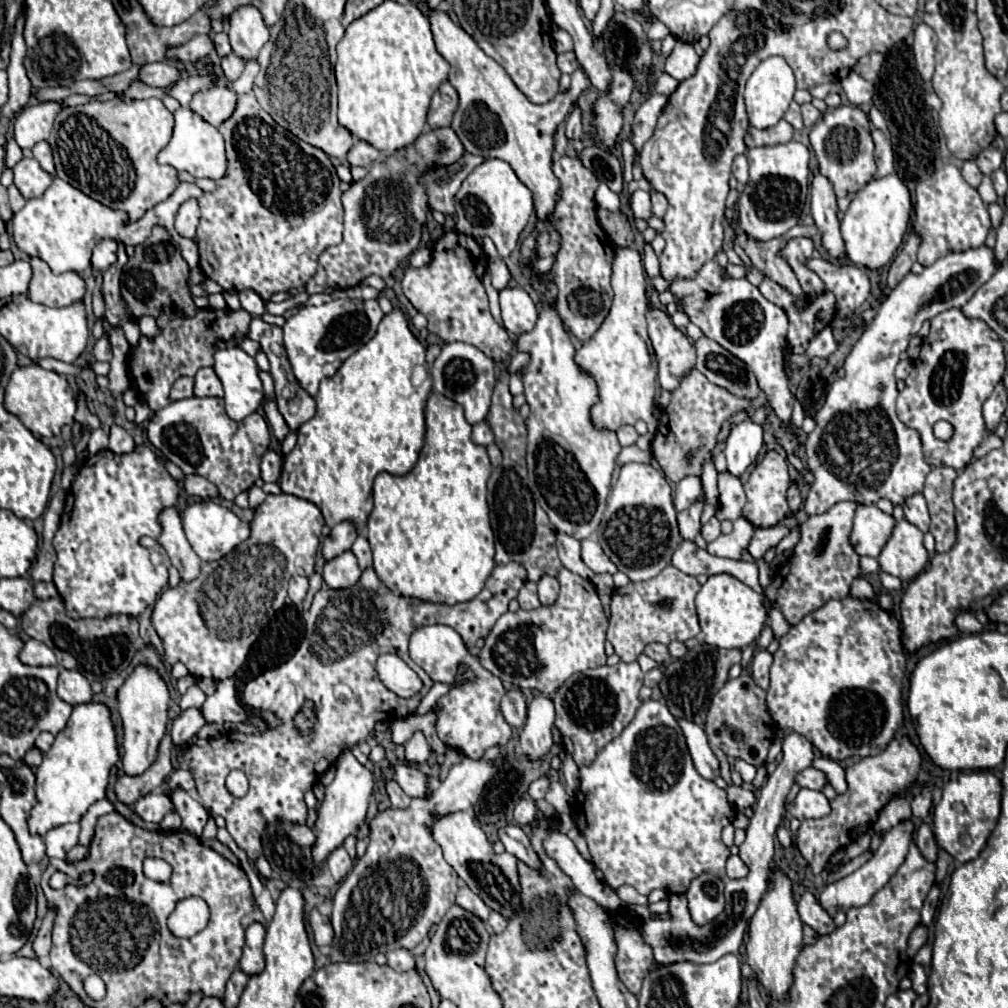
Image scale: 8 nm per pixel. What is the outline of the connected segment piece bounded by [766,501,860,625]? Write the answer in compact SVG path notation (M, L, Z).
M840 501L832 505L826 513L810 517L800 533L800 541L794 547L794 555L780 567L774 575L774 581L766 589L768 601L784 613L788 623L796 625L802 617L816 611L830 599L844 599L850 593L850 583L860 575L858 553L850 543L852 519L858 503Z

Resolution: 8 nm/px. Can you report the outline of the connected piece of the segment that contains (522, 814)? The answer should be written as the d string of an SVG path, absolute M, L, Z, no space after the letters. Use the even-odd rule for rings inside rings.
M522 799L518 801L516 809L514 809L514 819L520 825L532 825L538 819L538 811L536 811L536 803L532 799Z

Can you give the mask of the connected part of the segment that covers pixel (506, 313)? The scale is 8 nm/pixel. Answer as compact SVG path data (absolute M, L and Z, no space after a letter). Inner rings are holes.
M520 287L502 289L500 291L500 307L502 307L504 327L512 335L530 331L530 327L534 327L534 319L538 319L538 309L536 309L534 301Z

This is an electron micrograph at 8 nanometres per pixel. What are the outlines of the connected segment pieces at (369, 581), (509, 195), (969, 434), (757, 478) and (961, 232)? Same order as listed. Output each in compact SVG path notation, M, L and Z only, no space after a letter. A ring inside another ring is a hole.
M496 565L484 589L472 601L456 605L428 603L416 597L396 595L376 577L372 567L366 569L360 581L348 589L330 589L324 585L304 617L306 633L294 657L248 681L242 693L246 705L276 713L282 719L282 725L268 729L260 737L224 733L210 739L206 747L190 745L188 753L184 753L184 759L194 773L202 805L208 807L214 817L222 815L226 819L226 829L236 845L256 861L262 855L260 833L264 823L274 823L278 819L306 823L304 791L314 787L316 779L320 779L320 775L336 761L344 747L352 748L364 741L372 733L376 721L414 713L420 699L430 691L434 685L432 679L422 667L410 661L408 655L408 639L412 631L424 625L450 623L450 627L466 641L486 637L498 617L508 611L510 599L518 595L526 581L526 569L522 565ZM382 653L396 653L418 673L424 683L420 693L400 699L382 685L376 673L376 659ZM304 701L312 701L316 709L316 721L308 735L300 735L294 725L294 717L302 711ZM230 769L242 769L250 781L250 791L242 799L236 799L224 787Z
M486 159L484 163L480 163L464 179L462 187L456 193L454 205L456 205L456 217L458 217L456 221L458 233L470 235L474 239L490 237L500 257L508 257L514 251L518 237L534 211L530 189L520 183L512 167L502 159Z
M958 307L938 313L930 323L932 327L922 343L920 357L914 361L914 369L906 377L906 387L898 395L896 413L906 427L920 433L928 465L948 465L962 471L972 461L976 445L984 439L982 403L1004 375L1004 349L1000 337L982 319L970 319ZM940 419L954 425L954 435L948 443L938 441L932 433L932 425Z
M772 449L766 451L764 459L756 463L748 481L744 483L746 505L742 509L742 515L756 527L772 527L772 525L780 523L782 519L786 519L786 513L788 513L786 487L788 487L788 483L790 483L790 475L788 475L786 457L782 457L780 453L776 453Z
M952 163L936 169L928 179L918 183L914 209L914 233L920 237L918 263L924 267L952 251L984 245L990 231L990 215L984 201L980 199L978 191L964 181L960 169Z

